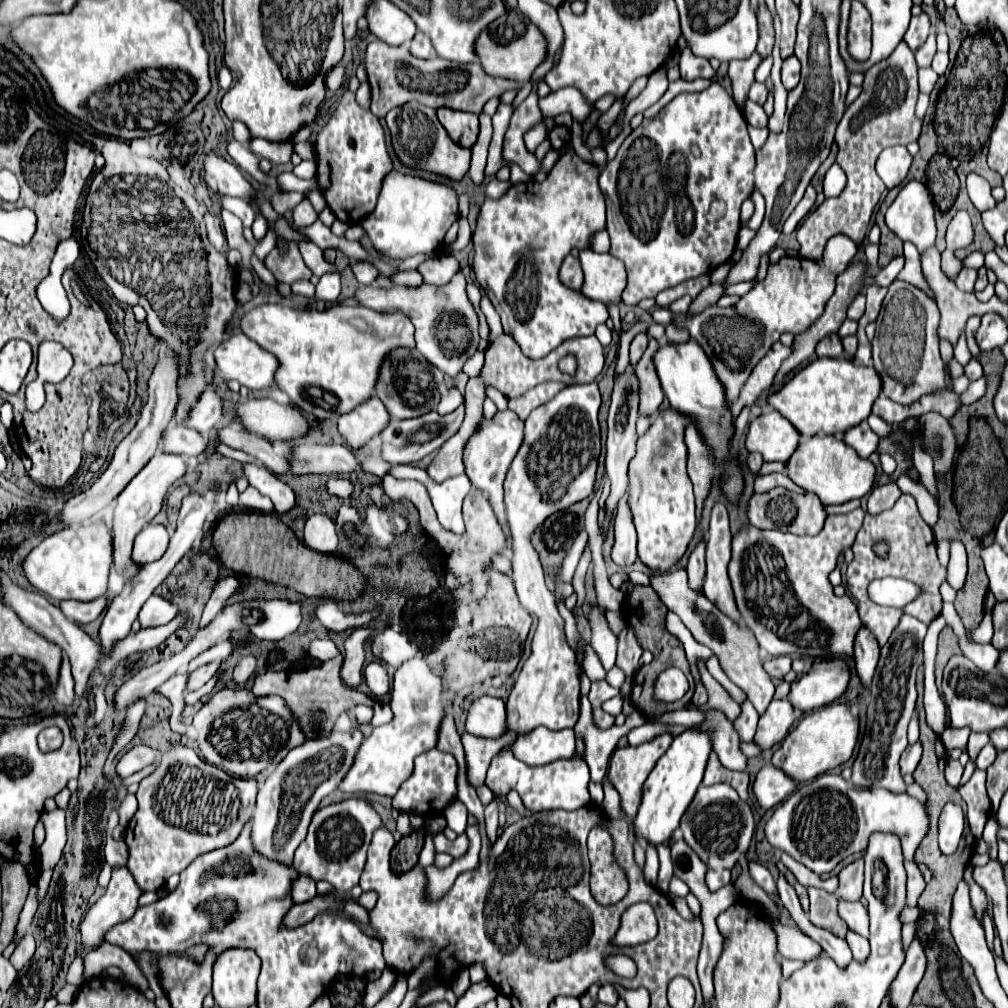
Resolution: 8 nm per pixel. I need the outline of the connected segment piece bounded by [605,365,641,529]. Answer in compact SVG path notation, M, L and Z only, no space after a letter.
M627 365L627 369L621 375L615 375L615 387L613 387L613 401L609 407L609 417L607 417L607 427L609 427L609 437L607 437L607 459L605 459L605 467L607 467L607 477L611 479L611 495L607 499L607 519L605 519L605 529L611 521L611 513L617 507L617 501L621 499L621 495L627 489L627 465L631 461L631 457L635 457L635 445L637 445L637 431L635 431L635 423L639 419L639 379L635 377L635 369L633 365Z

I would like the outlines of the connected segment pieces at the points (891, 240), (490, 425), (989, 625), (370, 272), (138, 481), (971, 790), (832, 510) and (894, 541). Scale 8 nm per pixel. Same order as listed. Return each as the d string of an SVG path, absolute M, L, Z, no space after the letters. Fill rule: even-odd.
M885 205L877 211L877 225L881 227L881 245L879 245L879 263L877 263L879 269L889 265L889 261L895 259L897 255L903 255L903 241L893 231L889 231L889 227L883 221L883 213Z
M499 411L493 417L493 421L487 421L487 419L483 421L481 429L469 439L463 455L467 477L477 489L489 495L491 507L505 529L507 529L507 523L505 523L505 505L503 505L503 479L507 475L511 461L515 459L515 453L519 451L519 445L523 443L523 429L525 429L523 419L519 419L513 411Z
M989 611L989 615L985 615L985 619L981 621L981 625L977 627L977 631L973 631L973 641L975 643L991 643L993 637L993 615Z
M365 261L365 263L355 263L353 265L353 273L355 273L355 277L357 277L357 281L361 285L369 285L377 277L379 271L369 261Z
M159 453L137 473L135 479L131 479L131 483L117 497L115 517L113 517L113 547L115 547L115 563L113 563L113 571L111 571L111 591L113 593L119 591L123 587L123 583L127 583L131 577L135 577L135 573L139 571L139 567L131 561L135 537L139 535L143 525L149 523L161 511L163 501L165 501L171 485L177 479L181 479L185 475L185 471L187 471L187 459L185 457L179 457L179 455L173 455L173 453Z
M977 769L973 777L965 785L961 785L957 791L967 803L967 819L969 819L971 833L979 839L982 837L985 821L991 813L991 801L985 791L985 771Z
M859 499L847 501L843 505L831 505L831 507L825 507L825 509L827 509L827 515L835 515L835 513L849 513L849 511L853 511L857 507L861 507L861 501Z
M903 493L891 509L887 509L887 511L875 515L875 517L873 515L865 515L863 527L859 529L857 539L855 539L851 549L855 553L855 559L847 567L847 589L849 589L851 597L857 603L857 609L859 609L863 625L867 625L873 631L873 635L879 639L879 645L885 645L889 641L891 633L895 631L895 625L899 623L899 617L913 615L923 623L931 623L941 613L939 585L945 579L945 569L937 561L933 531L923 521L913 495L905 495ZM879 541L887 543L887 547L889 547L887 557L877 557L875 555L873 545L877 545ZM877 577L879 579L881 577L901 577L901 579L907 579L907 581L915 583L921 591L903 609L881 607L881 605L873 603L869 599L869 595L867 595L867 585Z

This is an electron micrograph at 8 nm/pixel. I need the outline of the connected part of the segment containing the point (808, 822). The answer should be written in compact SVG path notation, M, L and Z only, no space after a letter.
M825 773L821 777L817 777L815 781L807 781L803 785L799 785L799 789L795 789L773 813L773 817L767 821L765 825L765 835L767 841L789 853L795 861L803 863L805 867L809 867L811 871L815 871L817 875L827 875L831 873L843 859L847 859L853 853L865 851L867 849L867 841L871 837L871 833L895 833L901 839L903 845L903 855L905 859L913 859L915 849L919 847L919 843L923 841L923 837L927 837L929 833L929 815L927 815L927 807L917 801L915 797L911 797L909 793L889 793L883 789L859 789L851 783L847 783L841 775L833 775L833 773Z

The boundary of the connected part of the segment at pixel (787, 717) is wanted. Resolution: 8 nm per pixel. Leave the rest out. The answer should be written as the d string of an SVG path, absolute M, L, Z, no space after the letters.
M785 699L771 701L765 715L761 715L759 719L755 743L759 743L763 749L777 745L789 733L793 721L795 721L795 709L789 705L789 701Z

